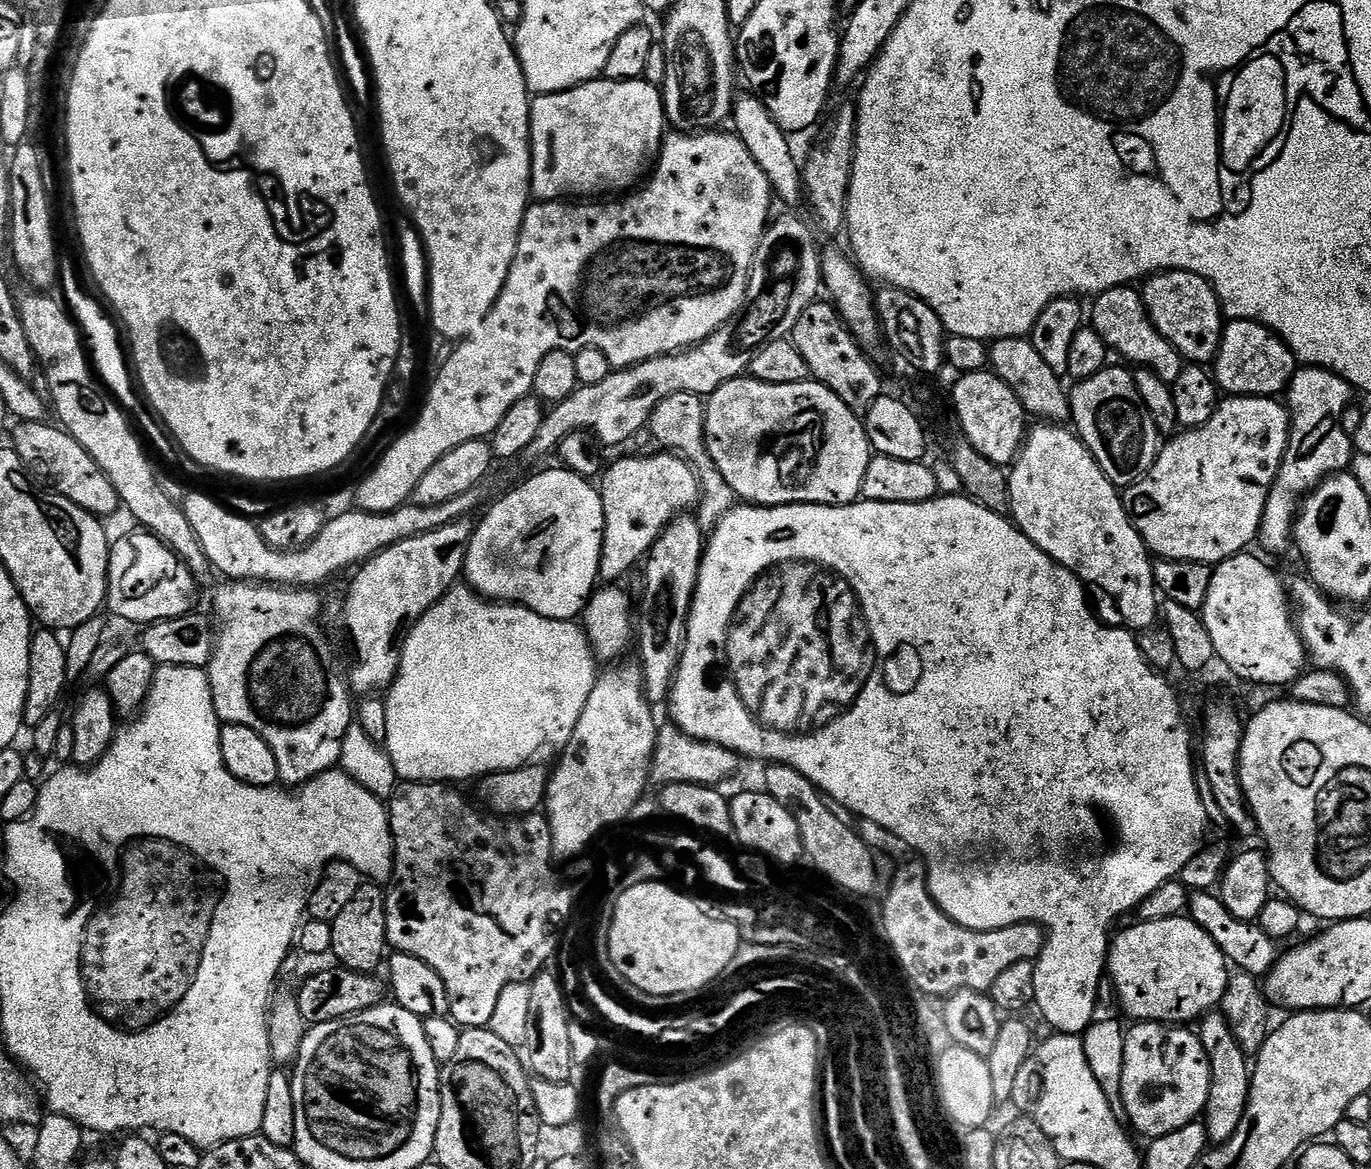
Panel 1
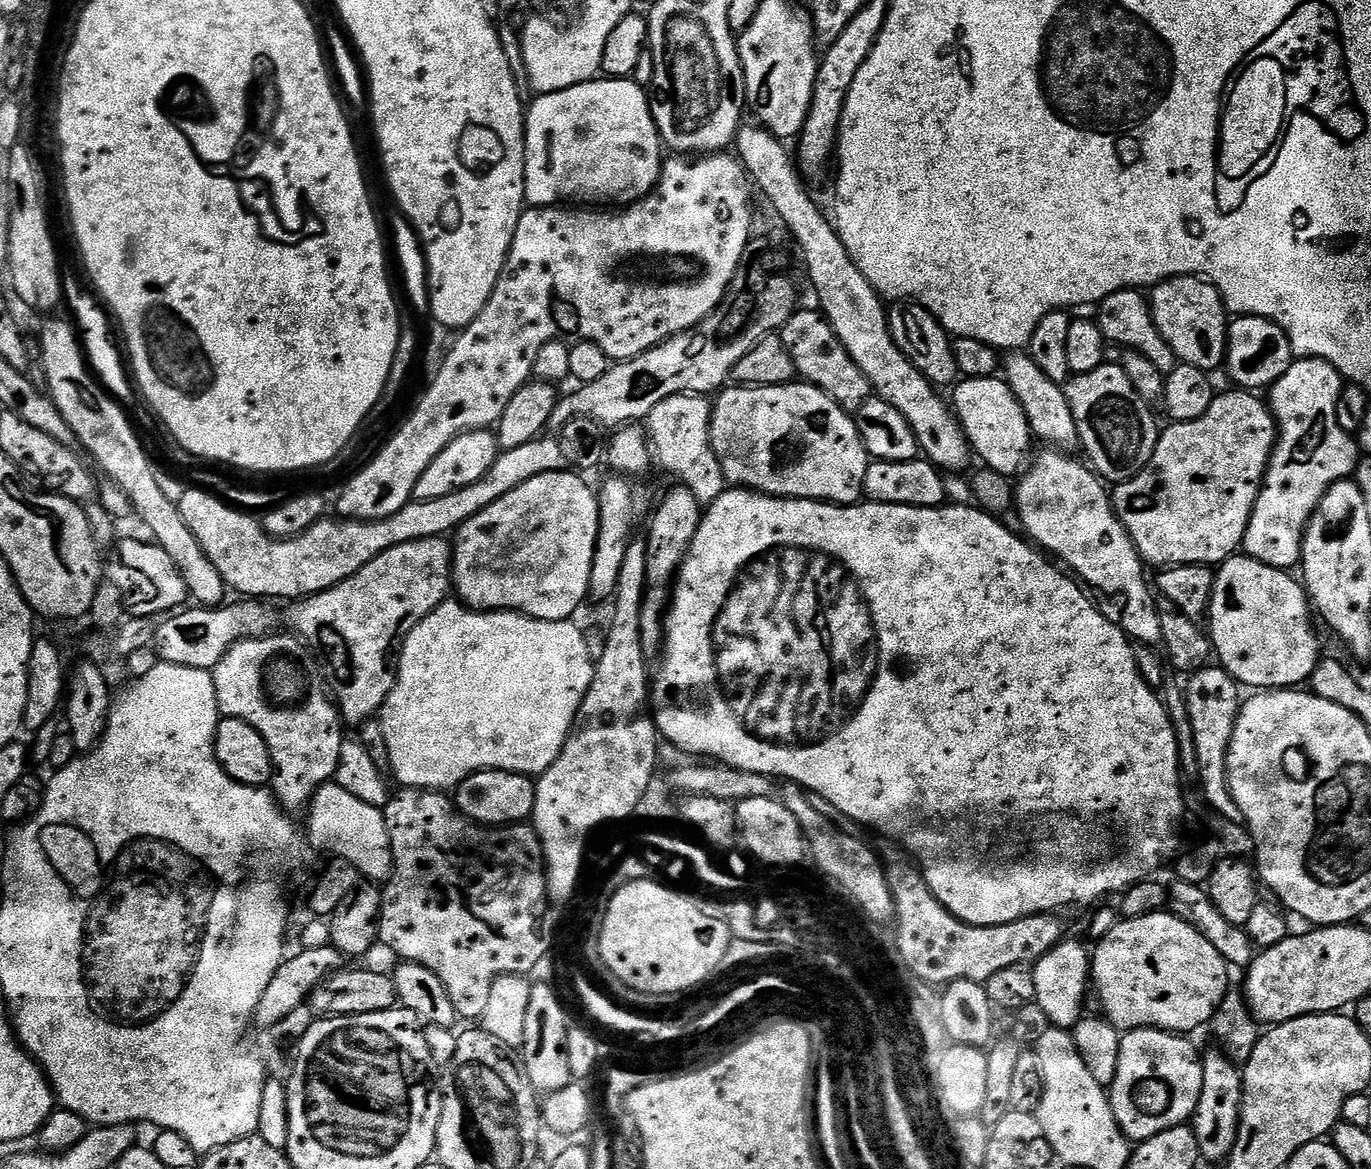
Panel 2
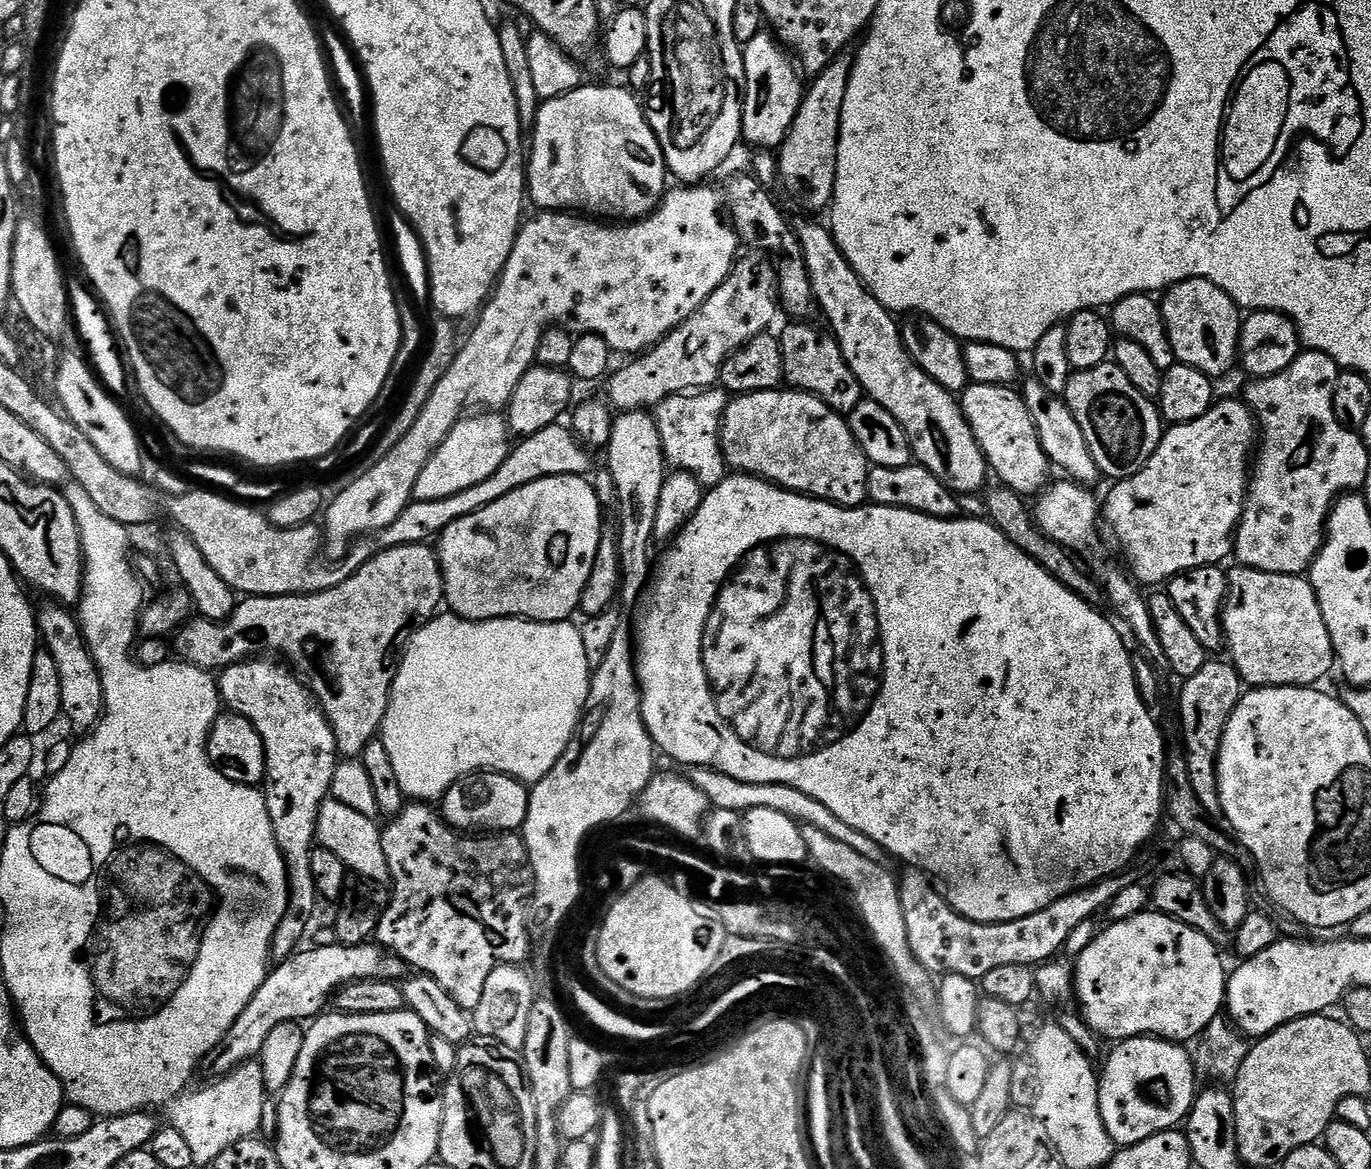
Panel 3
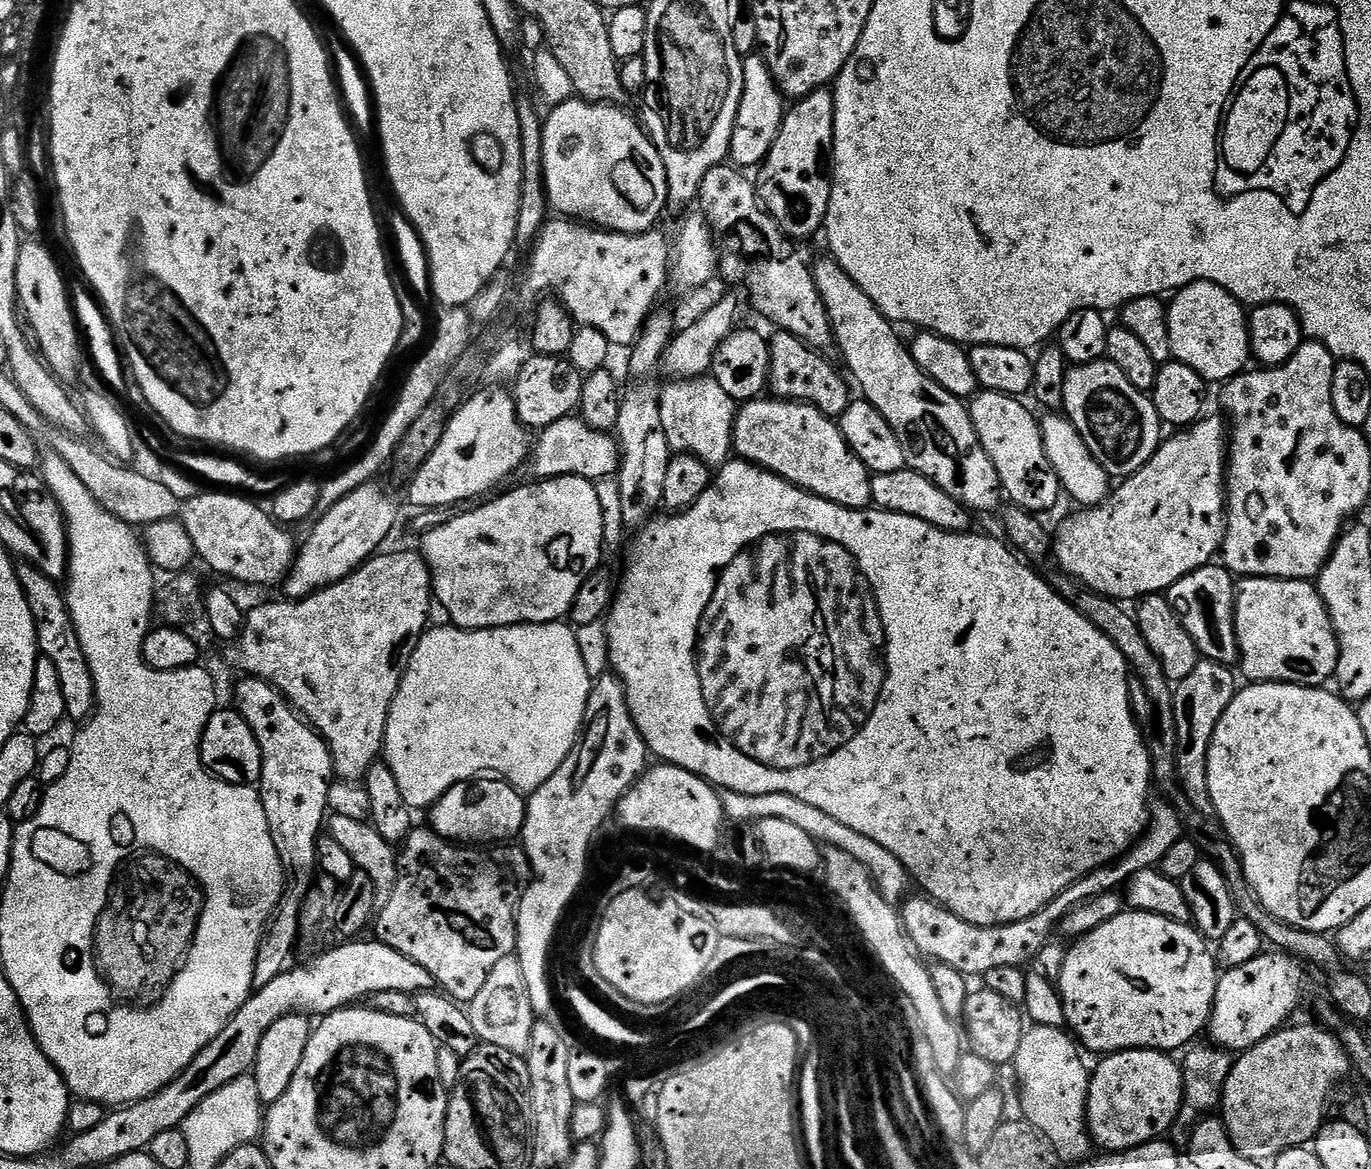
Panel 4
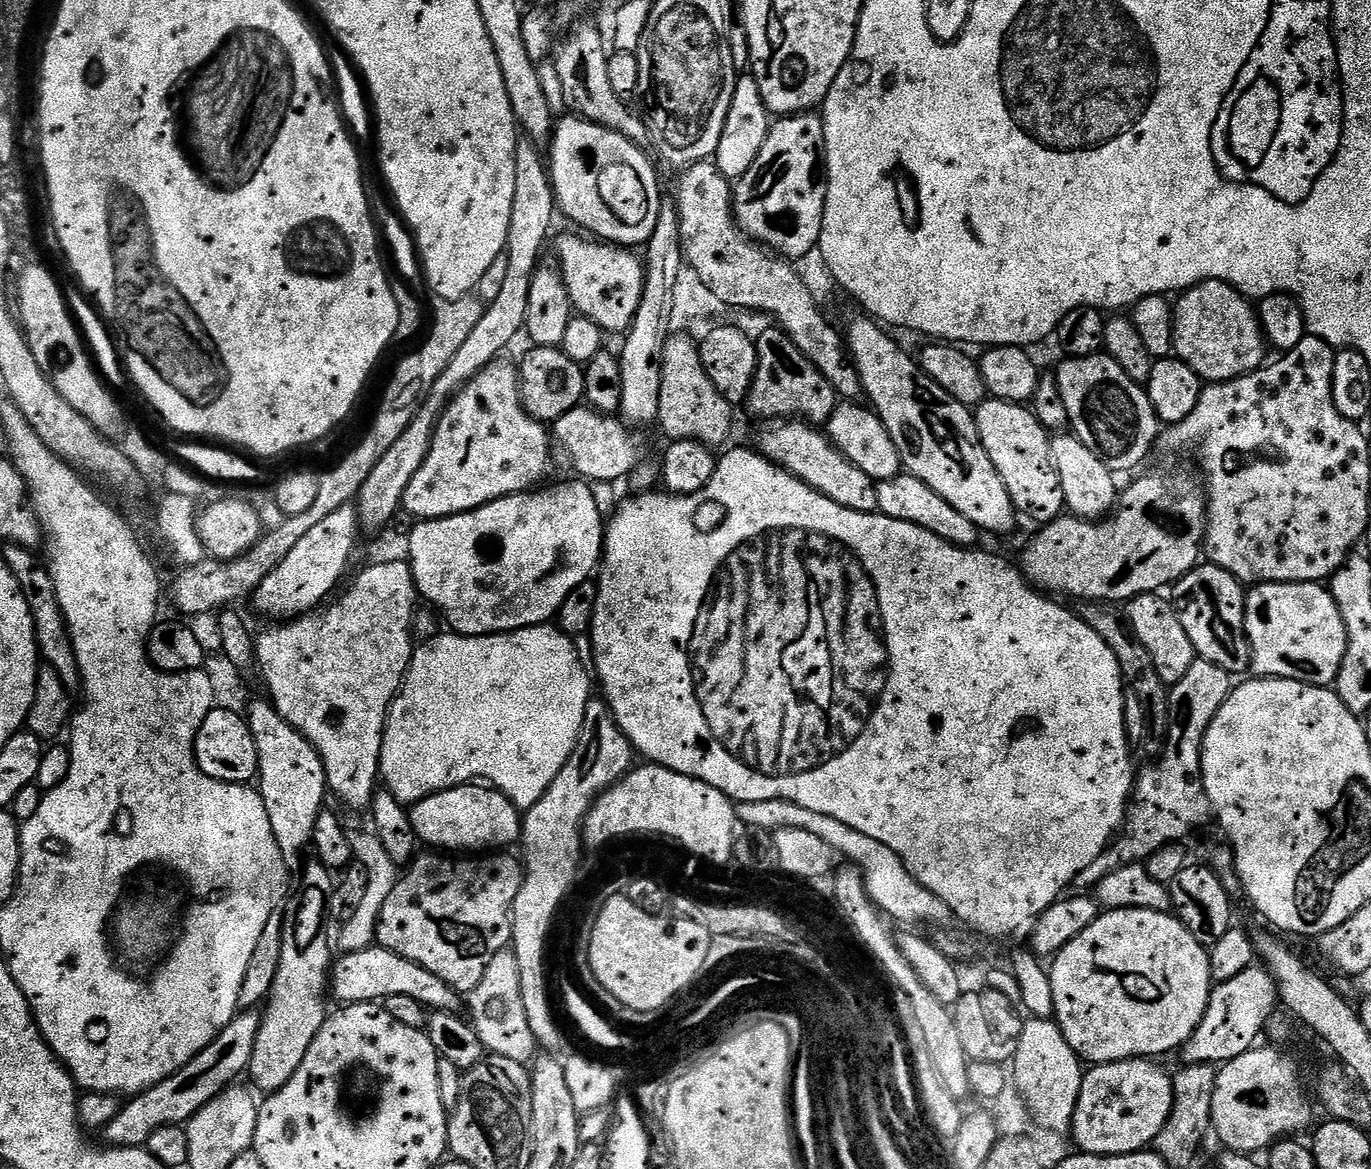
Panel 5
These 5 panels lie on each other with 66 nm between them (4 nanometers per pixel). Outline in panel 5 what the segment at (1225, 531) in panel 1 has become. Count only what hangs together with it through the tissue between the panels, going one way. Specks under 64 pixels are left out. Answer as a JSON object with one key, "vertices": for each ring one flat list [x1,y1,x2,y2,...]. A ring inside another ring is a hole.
{"vertices":[[1152,472,1149,476,1144,476,1141,480,1136,480,1133,482,1132,485,1129,486,1128,489,1121,491,1118,496,1118,503,1114,509,1114,511,1109,515,1107,518,1101,518,1097,521,1094,520,1081,520,1079,516,1074,516,1071,514,1061,514,1056,517,1055,520,1050,521,1049,524,1043,525,1039,529,1040,533,1037,534,1036,537,1033,538,1032,541,1029,542,1028,545,1024,548,1024,553,1021,554,1020,560,1018,559,1018,567,1021,572,1023,572,1024,577,1028,580,1028,583,1035,586,1037,589,1043,590,1045,593,1048,594,1056,594,1052,592,1061,592,1064,596,1073,596,1073,601,1076,602,1117,602,1116,600,1121,600,1121,602,1127,602,1135,598,1135,596,1141,596,1142,594,1146,594,1147,592,1155,592,1159,593,1161,590,1160,588,1164,588,1167,586,1175,585,1176,581,1182,579,1183,576,1187,574,1187,572,1191,572,1193,568,1196,567,1197,564,1201,563,1202,560,1202,549,1204,546,1204,534,1206,531,1206,492,1203,487,1200,488,1198,485,1195,484,1194,481,1191,480,1188,476,1171,476,1168,472]]}

